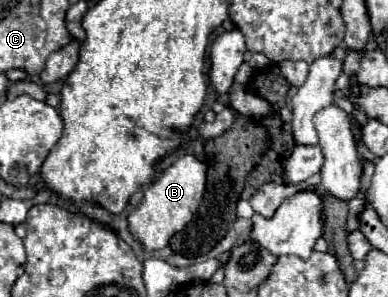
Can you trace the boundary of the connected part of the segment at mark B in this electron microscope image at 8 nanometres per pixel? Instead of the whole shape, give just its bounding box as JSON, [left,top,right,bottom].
[129,154,209,250]

